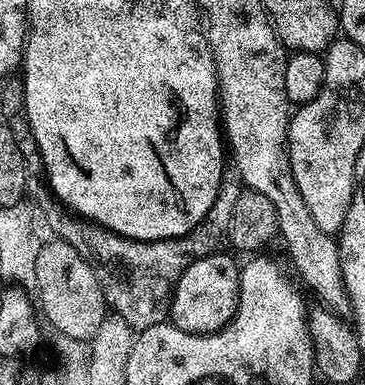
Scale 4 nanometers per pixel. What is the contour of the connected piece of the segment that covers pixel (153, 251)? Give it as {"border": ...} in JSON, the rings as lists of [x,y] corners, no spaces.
{"border":[[[224,180],[213,209],[187,235],[182,235],[181,238],[165,238],[157,242],[141,242],[139,245],[127,245],[127,249],[121,245],[117,255],[121,255],[125,261],[130,261],[129,266],[135,269],[140,271],[161,269],[163,275],[165,275],[165,271],[183,273],[193,261],[200,260],[201,257],[218,254],[227,241],[230,216],[234,212],[234,204],[243,190],[245,190],[240,180],[232,180]]]}

